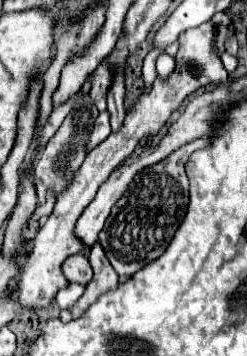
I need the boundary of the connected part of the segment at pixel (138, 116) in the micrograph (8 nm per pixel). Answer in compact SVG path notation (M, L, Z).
M210 20L198 28L186 30L178 36L178 54L176 54L176 66L172 70L172 74L168 78L156 78L152 88L144 94L140 94L132 106L132 110L128 110L124 124L118 132L112 132L110 138L106 138L98 148L94 148L94 152L90 152L84 160L84 164L78 168L78 172L74 174L72 182L64 188L64 192L58 196L58 204L54 208L54 216L50 216L50 220L42 226L42 232L38 232L38 240L34 240L30 254L26 256L24 264L22 264L22 272L20 272L20 304L28 306L28 308L46 308L50 304L50 300L56 296L58 290L54 290L54 278L60 270L60 288L66 286L66 278L62 274L62 260L66 260L72 254L86 254L86 248L82 248L82 244L78 246L78 240L74 240L74 226L76 220L80 218L80 214L84 212L84 208L94 200L98 188L108 180L108 176L134 152L134 148L138 146L138 142L146 136L156 134L168 120L168 116L178 110L178 106L184 102L186 96L190 96L192 92L196 92L198 88L206 86L206 84L226 84L228 82L228 72L224 70L218 54L212 48L212 40L216 36L216 24Z

